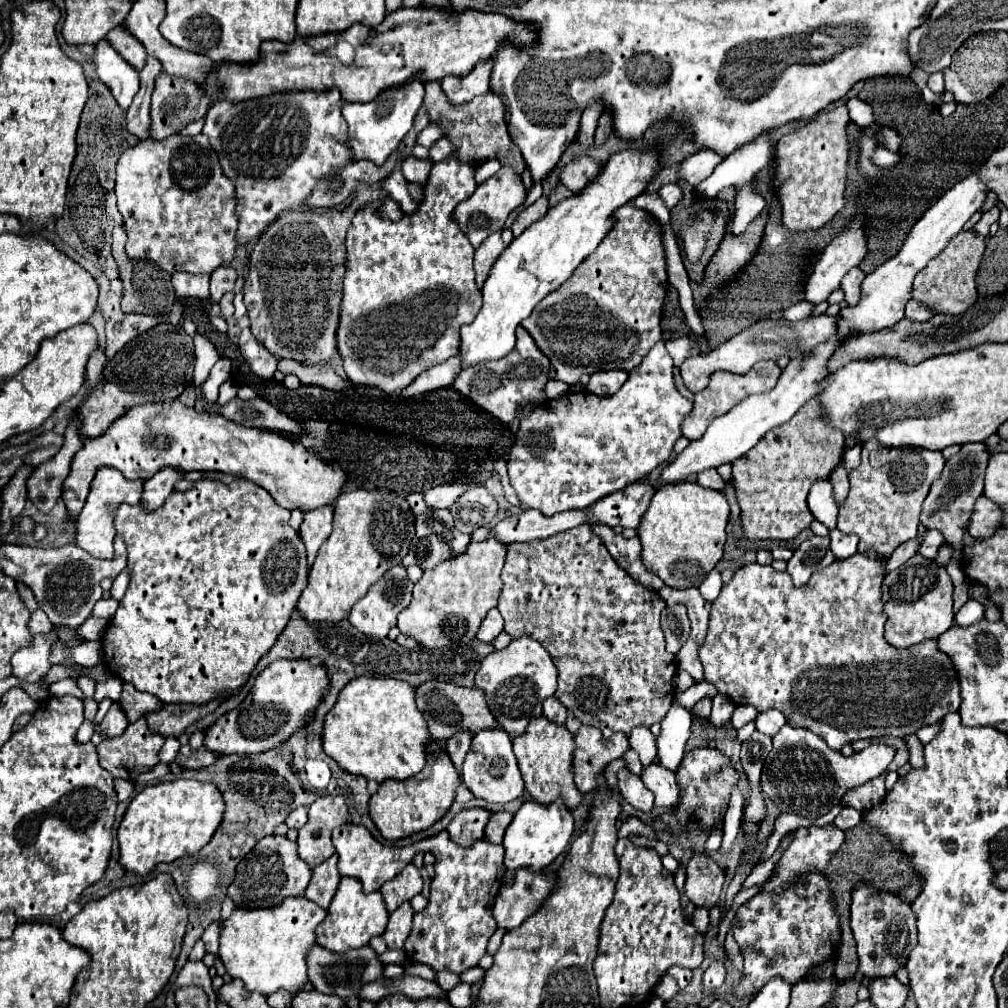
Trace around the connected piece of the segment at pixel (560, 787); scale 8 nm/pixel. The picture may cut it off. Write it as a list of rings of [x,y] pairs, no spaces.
[[[545,716],[531,720],[531,726],[527,726],[527,730],[513,740],[513,752],[525,782],[525,792],[533,802],[549,806],[555,802],[555,798],[563,798],[569,810],[575,810],[581,804],[583,794],[577,790],[573,782],[573,766],[571,766],[573,746],[575,746],[573,734],[567,732],[565,726],[555,726]]]

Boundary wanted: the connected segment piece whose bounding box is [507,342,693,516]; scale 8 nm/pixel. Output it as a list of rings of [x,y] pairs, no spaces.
[[[657,342],[645,360],[629,372],[623,388],[611,398],[599,398],[585,390],[565,392],[557,400],[545,400],[521,420],[515,444],[509,450],[509,478],[523,508],[535,508],[543,516],[553,516],[571,508],[585,508],[599,498],[623,490],[623,486],[645,478],[669,460],[673,444],[683,436],[681,420],[691,412],[693,402],[679,394],[673,380],[673,358],[665,342]]]

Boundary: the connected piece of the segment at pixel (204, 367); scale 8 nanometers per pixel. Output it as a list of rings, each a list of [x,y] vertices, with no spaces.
[[[195,334],[193,342],[195,342],[195,354],[197,354],[193,384],[201,386],[209,378],[209,372],[215,366],[215,362],[219,360],[219,354],[217,354],[215,346],[209,340],[205,340],[203,336],[199,336],[199,334]]]

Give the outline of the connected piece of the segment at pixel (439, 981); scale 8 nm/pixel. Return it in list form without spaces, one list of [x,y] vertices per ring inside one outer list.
[[[443,970],[443,972],[437,972],[437,974],[435,974],[435,984],[437,984],[443,992],[449,992],[455,984],[459,984],[459,976],[453,974],[453,972]]]

